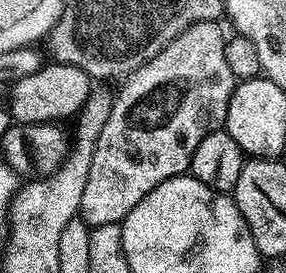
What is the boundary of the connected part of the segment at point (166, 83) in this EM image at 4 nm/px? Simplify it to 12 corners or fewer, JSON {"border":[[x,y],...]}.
{"border":[[217,22],[125,76],[78,215],[121,224],[225,128]]}

